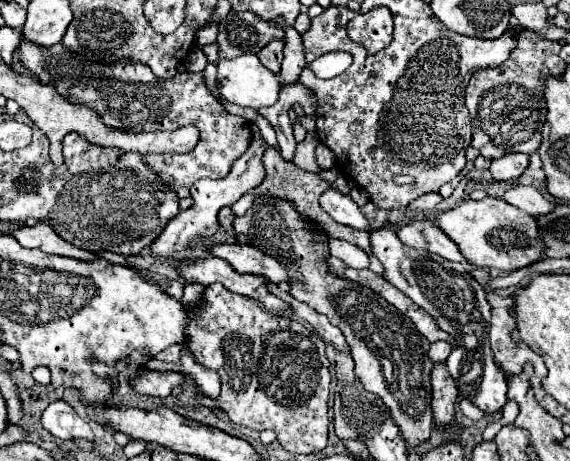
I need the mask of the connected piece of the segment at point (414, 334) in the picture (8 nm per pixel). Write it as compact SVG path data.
M259 197L259 201L255 201L243 217L235 219L235 231L245 233L253 247L279 257L287 269L301 269L301 273L295 273L295 281L291 281L291 295L313 307L317 313L327 315L329 321L343 331L351 347L357 377L367 391L379 395L387 409L391 409L391 415L395 417L403 437L411 445L429 439L433 423L429 375L433 363L427 355L429 341L415 329L415 325L411 325L411 319L403 317L375 291L329 275L325 263L329 257L329 237L315 237L315 233L303 225L303 217L289 201Z

